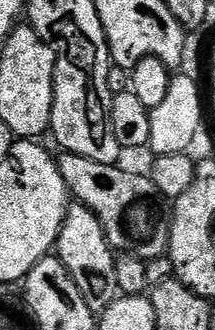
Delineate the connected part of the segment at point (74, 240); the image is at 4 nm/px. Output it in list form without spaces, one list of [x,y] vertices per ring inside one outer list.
[[[78,202],[68,207],[65,222],[61,226],[57,255],[65,270],[69,270],[73,282],[77,282],[77,290],[81,290],[89,310],[101,314],[113,301],[119,299],[121,293],[117,286],[115,265],[117,256],[105,238],[105,230],[93,210]]]

